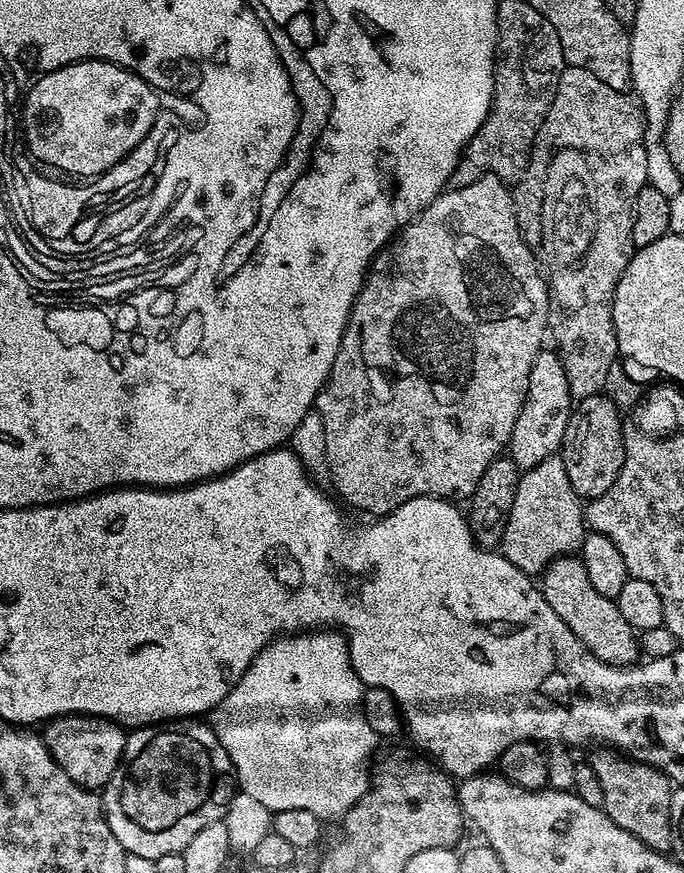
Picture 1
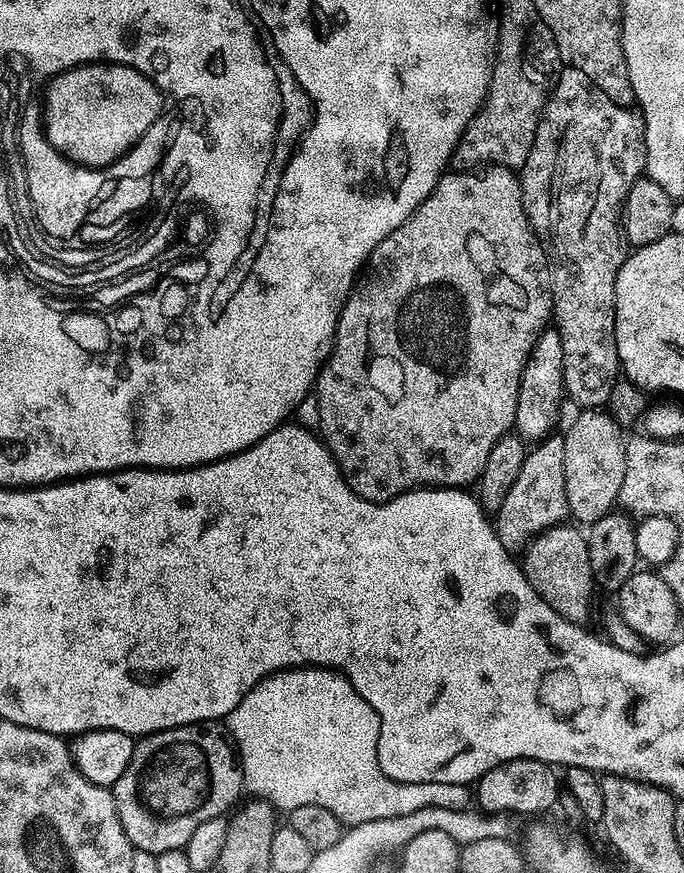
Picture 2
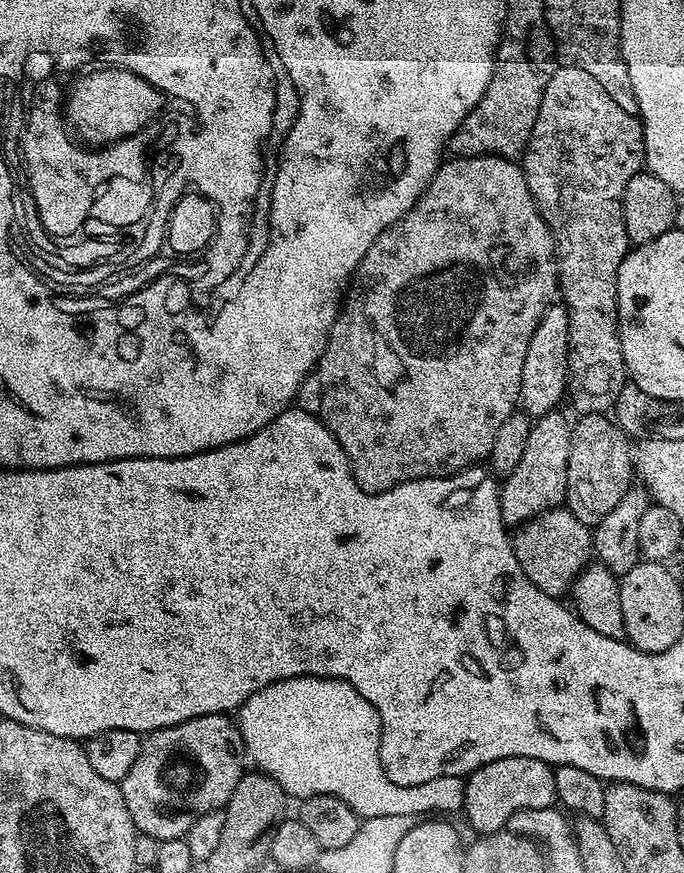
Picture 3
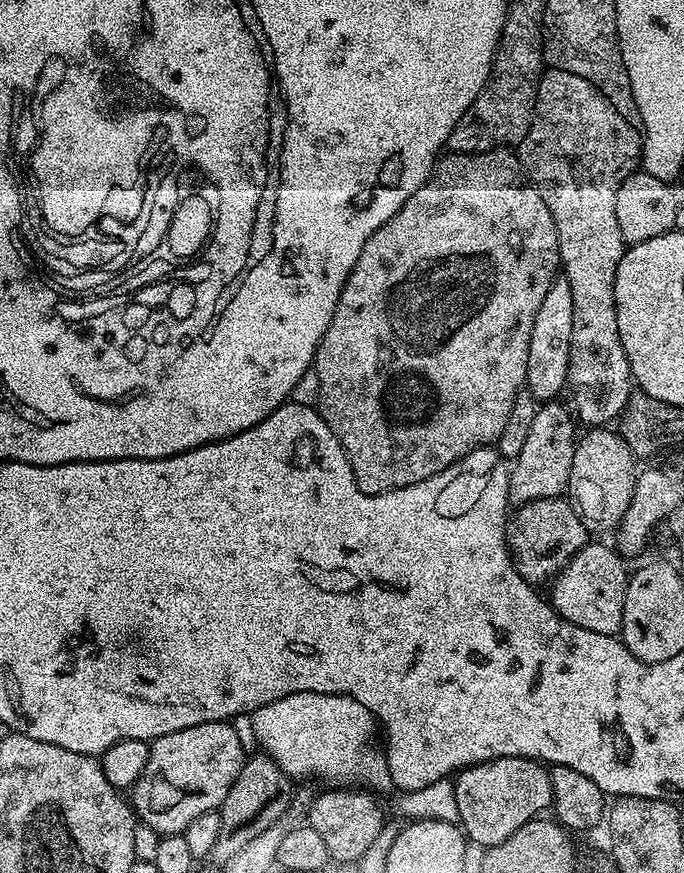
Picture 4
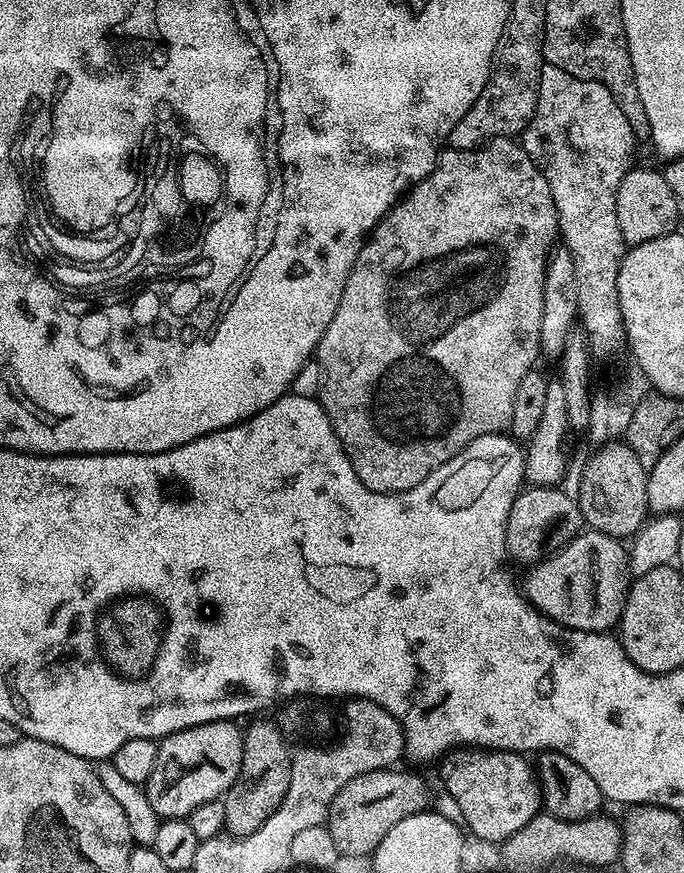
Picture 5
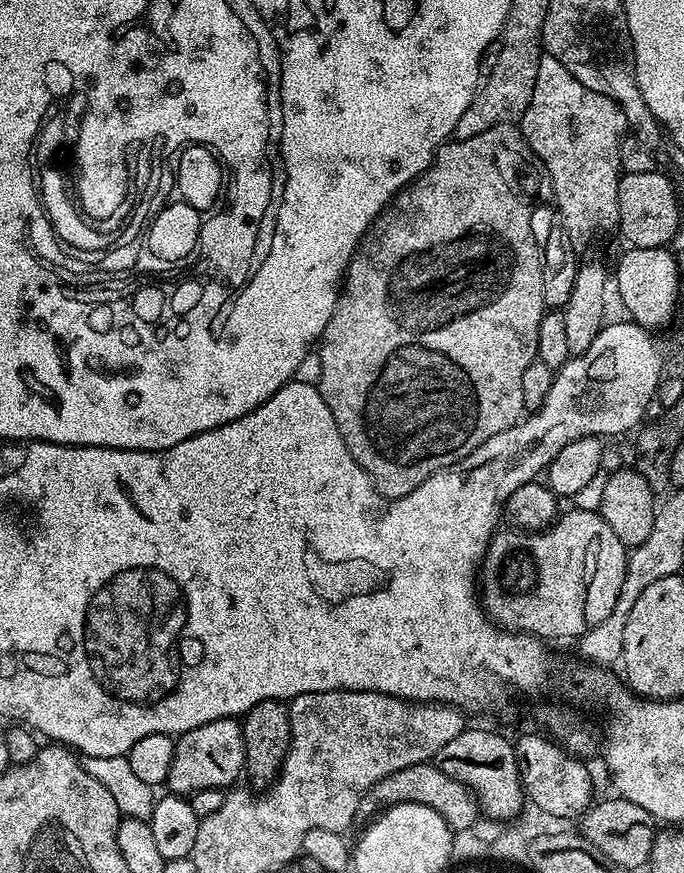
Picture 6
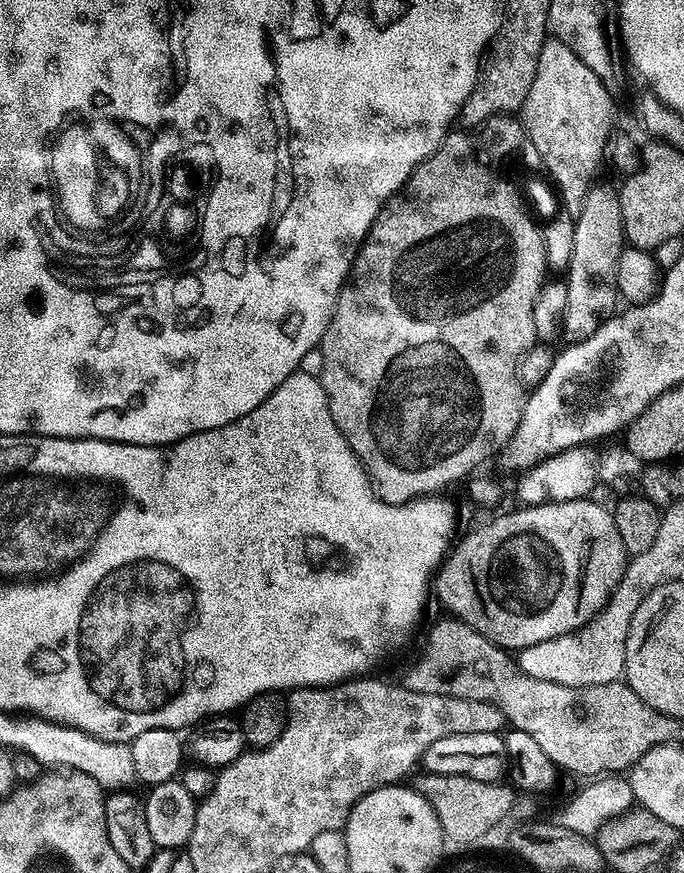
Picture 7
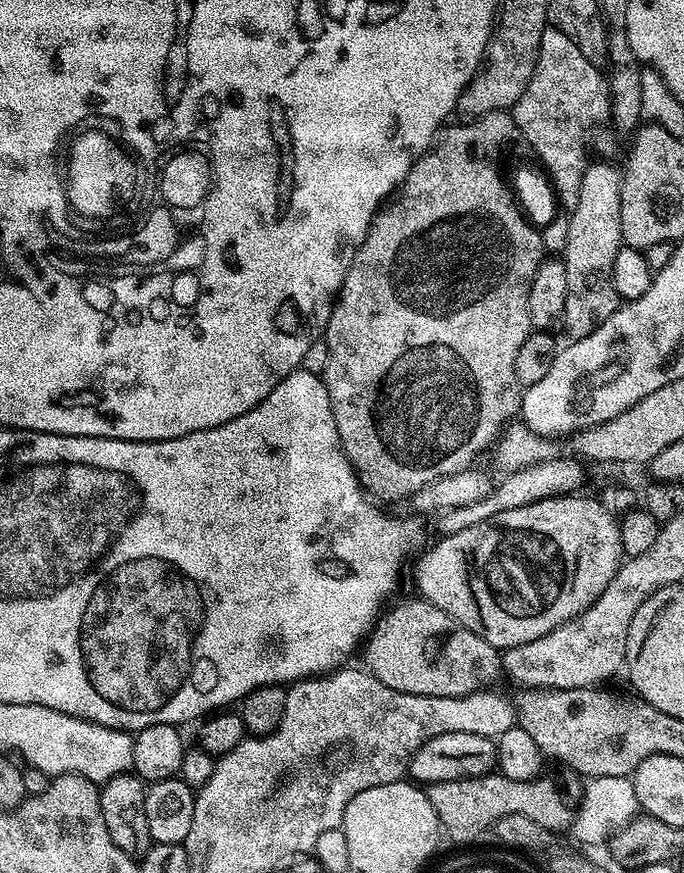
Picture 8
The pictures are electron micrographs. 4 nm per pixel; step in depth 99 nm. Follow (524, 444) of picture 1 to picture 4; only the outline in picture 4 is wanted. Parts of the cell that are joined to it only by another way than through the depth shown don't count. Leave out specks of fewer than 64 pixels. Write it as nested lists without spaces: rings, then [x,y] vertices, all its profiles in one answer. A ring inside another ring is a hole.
[[[563,274],[546,290],[538,318],[534,318],[534,334],[530,334],[530,358],[526,370],[526,390],[537,402],[552,402],[568,383],[572,327],[574,326],[574,294],[570,294],[570,282]]]

